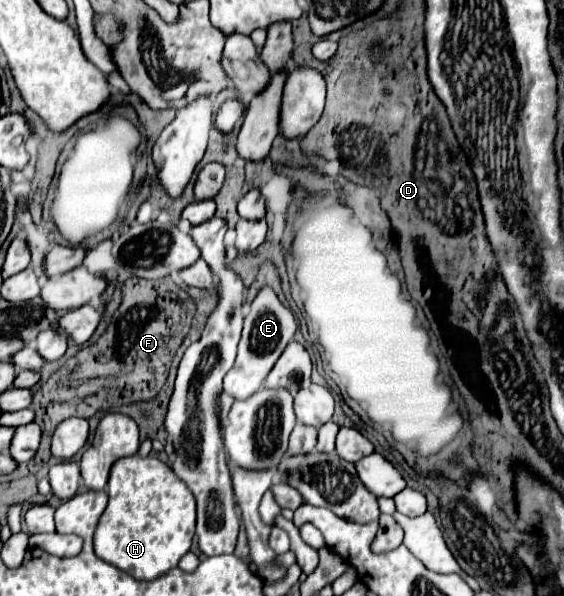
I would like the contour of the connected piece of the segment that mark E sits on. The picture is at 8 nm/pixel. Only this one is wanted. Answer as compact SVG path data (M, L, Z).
M264 285L254 297L254 301L250 303L250 313L244 321L236 363L224 377L226 393L230 393L236 399L246 399L252 393L256 393L264 383L264 379L268 377L274 363L278 361L278 357L282 355L282 351L286 349L286 345L292 341L296 329L298 329L298 323L292 311L280 303L276 293L268 285Z

